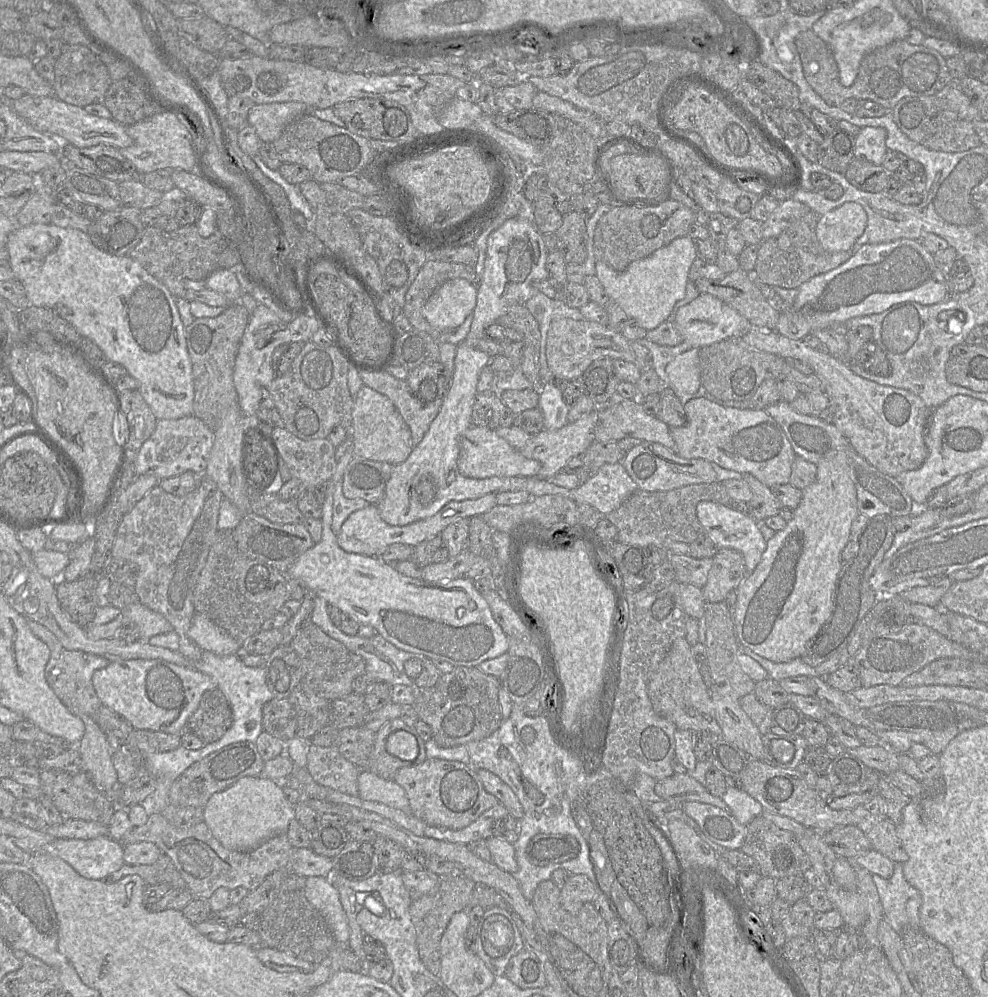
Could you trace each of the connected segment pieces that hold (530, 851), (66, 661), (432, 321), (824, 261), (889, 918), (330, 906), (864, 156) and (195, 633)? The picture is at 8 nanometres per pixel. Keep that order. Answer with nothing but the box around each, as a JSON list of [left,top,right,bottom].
[[527,834,579,866],[47,650,111,717],[422,278,478,331],[753,211,853,289],[872,862,922,933],[305,876,350,946],[854,127,886,165],[187,613,242,656]]

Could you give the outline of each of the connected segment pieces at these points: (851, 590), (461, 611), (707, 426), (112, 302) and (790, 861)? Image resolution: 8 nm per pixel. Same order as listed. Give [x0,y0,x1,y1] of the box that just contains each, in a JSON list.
[[800,514,896,668],[285,525,509,667],[670,397,796,489],[7,224,194,419],[740,815,810,879]]

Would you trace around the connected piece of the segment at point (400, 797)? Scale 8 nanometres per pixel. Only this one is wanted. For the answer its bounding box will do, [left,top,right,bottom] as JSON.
[358,771,410,811]

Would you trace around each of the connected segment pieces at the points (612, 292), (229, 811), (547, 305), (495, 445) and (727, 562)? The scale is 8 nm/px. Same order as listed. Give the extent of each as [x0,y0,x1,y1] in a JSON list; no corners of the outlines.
[[596,235,697,330],[203,776,295,852],[525,292,585,385],[458,425,541,479],[702,548,747,603]]

